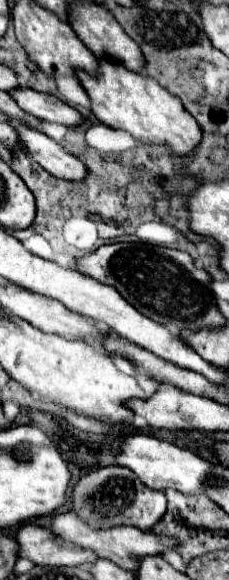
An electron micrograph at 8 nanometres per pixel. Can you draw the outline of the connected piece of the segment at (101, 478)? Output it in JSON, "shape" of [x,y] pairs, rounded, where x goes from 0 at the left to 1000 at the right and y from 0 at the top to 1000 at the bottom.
{"shape":[[[493,800],[354,821],[310,845],[310,869],[336,879],[336,890],[415,914],[546,907],[563,900],[607,914],[642,914],[721,886],[729,862],[712,848],[642,841],[563,807]]]}

